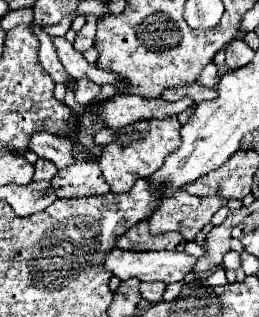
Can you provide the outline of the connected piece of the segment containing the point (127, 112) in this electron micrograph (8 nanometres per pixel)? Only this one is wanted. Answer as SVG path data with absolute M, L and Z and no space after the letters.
M117 94L101 106L101 112L103 112L103 120L109 128L121 128L121 126L139 122L139 120L177 116L189 106L193 106L191 98L167 102L161 98L147 100L147 98L139 98L139 96L131 96L131 94Z

